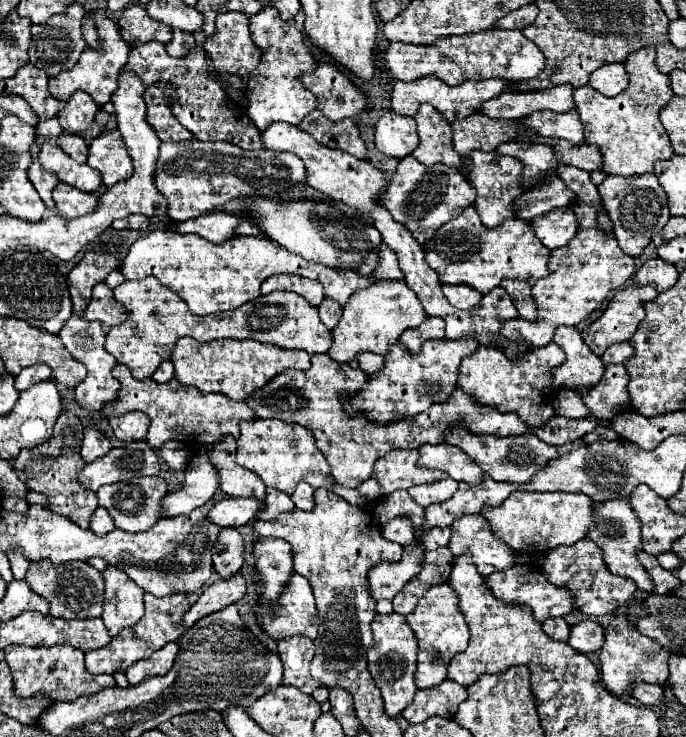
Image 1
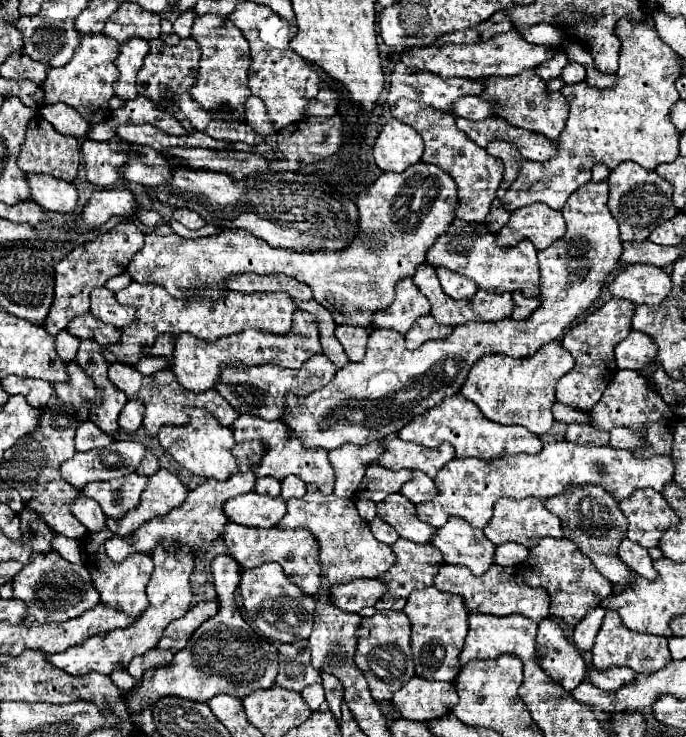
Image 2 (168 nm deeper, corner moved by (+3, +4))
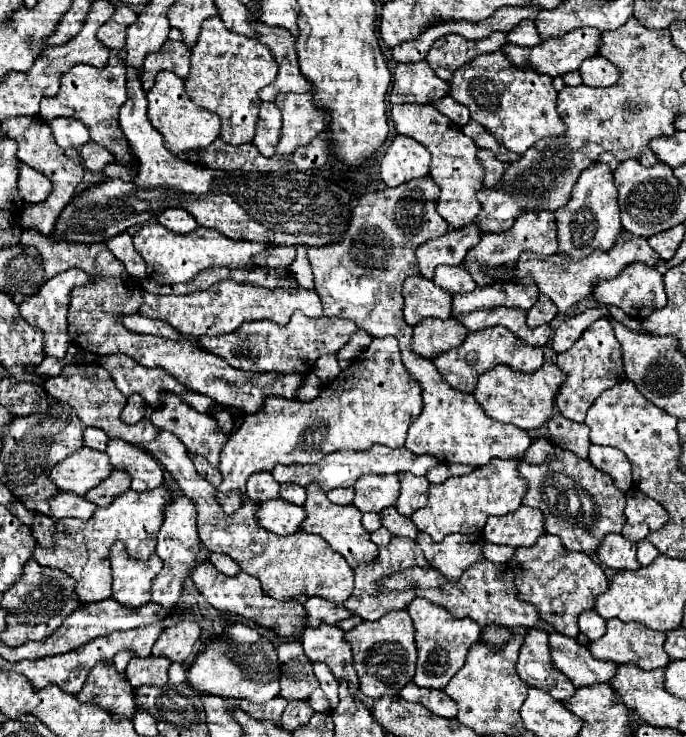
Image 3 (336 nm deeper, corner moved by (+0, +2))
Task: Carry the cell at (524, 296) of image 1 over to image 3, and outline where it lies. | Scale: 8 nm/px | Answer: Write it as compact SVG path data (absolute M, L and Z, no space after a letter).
M540 295L538 301L532 305L532 309L528 309L528 327L534 329L538 325L550 323L556 317L556 313L558 313L558 309L554 307L554 303L548 297Z

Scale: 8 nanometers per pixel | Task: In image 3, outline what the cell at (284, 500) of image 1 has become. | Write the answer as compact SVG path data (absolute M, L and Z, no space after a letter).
M254 473L250 479L248 479L248 485L246 485L246 493L250 493L250 499L260 503L260 501L266 501L266 499L278 499L280 495L280 483L268 473Z

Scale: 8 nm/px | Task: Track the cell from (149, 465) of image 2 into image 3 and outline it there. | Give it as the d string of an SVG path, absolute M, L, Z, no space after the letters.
M110 437L106 453L114 467L126 469L126 473L130 473L130 479L132 479L130 489L134 489L134 491L142 493L142 491L158 487L164 481L162 467L142 447L136 447L136 445L130 445L128 441Z

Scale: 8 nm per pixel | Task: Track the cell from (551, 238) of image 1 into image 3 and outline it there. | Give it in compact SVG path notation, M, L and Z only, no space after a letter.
M526 211L522 213L514 225L508 231L502 233L484 233L482 241L470 249L470 253L464 259L464 267L466 271L472 275L472 279L478 283L478 287L484 287L488 283L494 283L490 273L480 271L482 265L486 265L488 269L494 269L498 265L506 265L506 267L514 267L514 263L518 261L522 251L534 251L538 255L554 255L558 251L558 241L556 241L556 219L554 213L550 211Z

